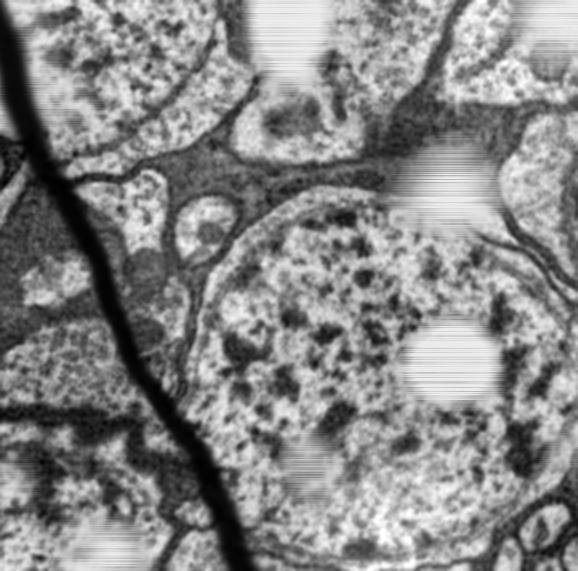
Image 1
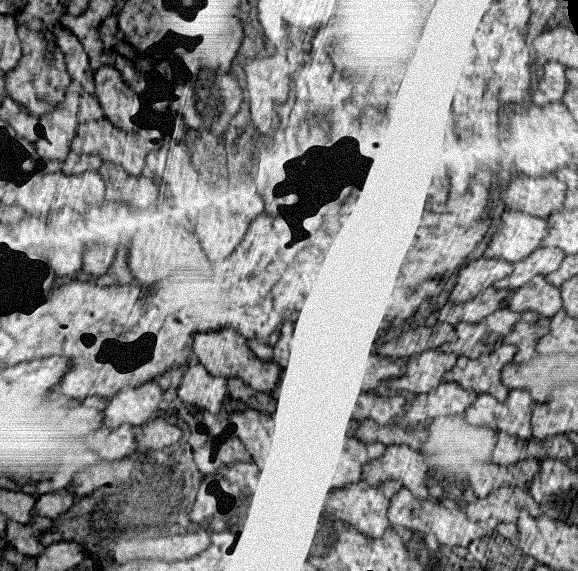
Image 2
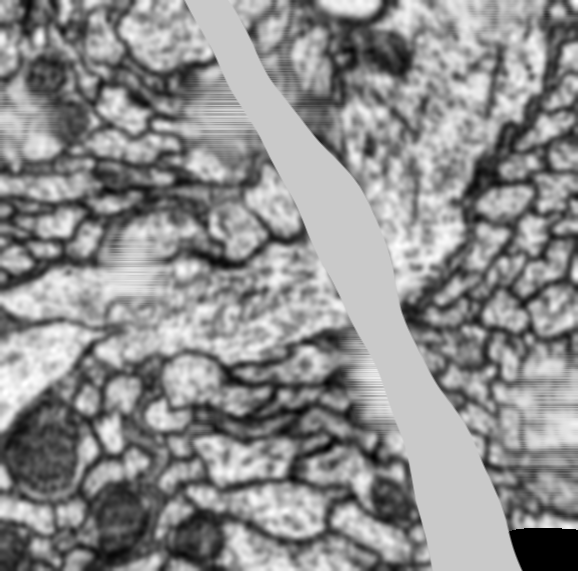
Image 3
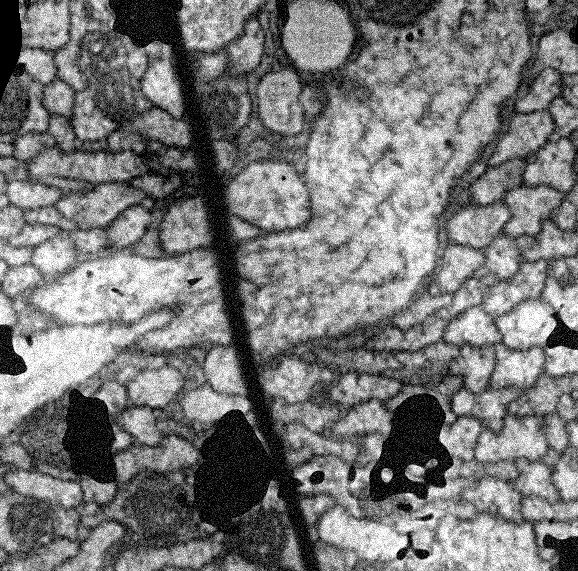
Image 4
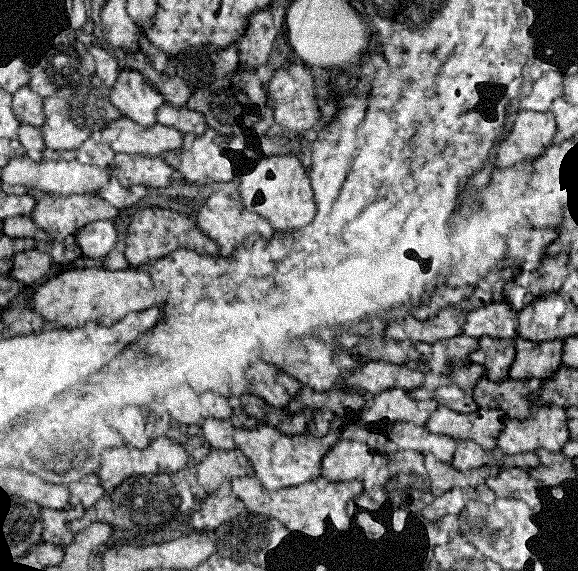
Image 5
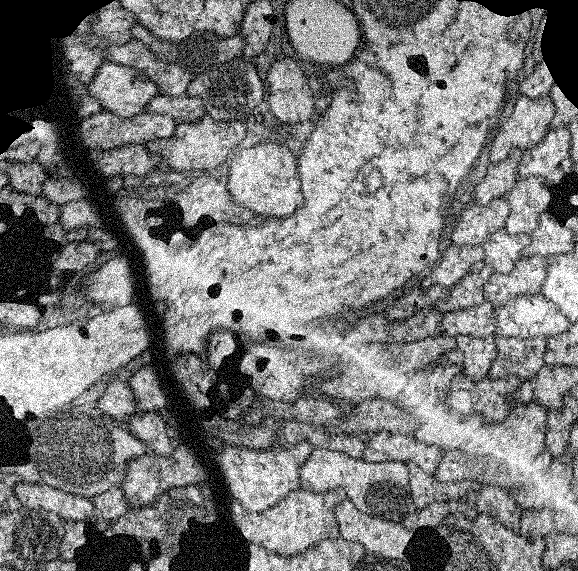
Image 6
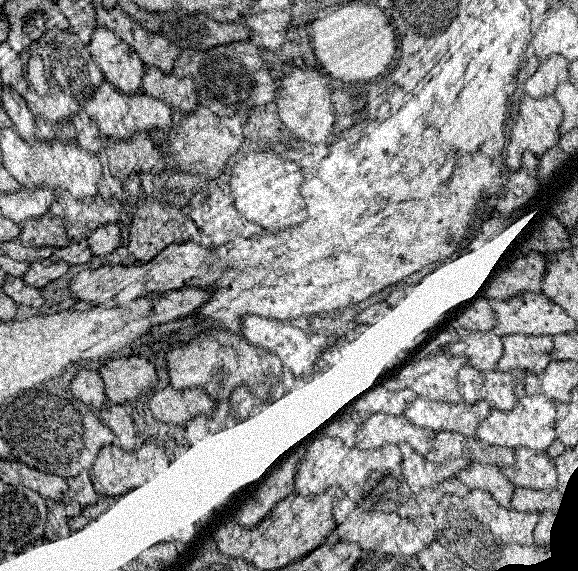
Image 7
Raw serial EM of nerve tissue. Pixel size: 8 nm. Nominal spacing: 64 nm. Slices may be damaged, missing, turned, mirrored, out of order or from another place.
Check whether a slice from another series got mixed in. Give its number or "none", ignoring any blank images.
1

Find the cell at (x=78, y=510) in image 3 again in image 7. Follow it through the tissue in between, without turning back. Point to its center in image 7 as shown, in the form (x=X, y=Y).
(x=82, y=490)

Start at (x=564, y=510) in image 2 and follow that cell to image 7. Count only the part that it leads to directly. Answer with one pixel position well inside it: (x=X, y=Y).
(x=488, y=477)

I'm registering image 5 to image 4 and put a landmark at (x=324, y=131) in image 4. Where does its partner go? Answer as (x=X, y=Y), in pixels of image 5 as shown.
(x=334, y=130)

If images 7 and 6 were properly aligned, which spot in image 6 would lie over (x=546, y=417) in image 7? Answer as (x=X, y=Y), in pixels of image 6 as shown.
(x=538, y=425)

